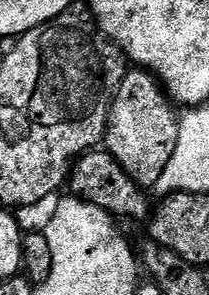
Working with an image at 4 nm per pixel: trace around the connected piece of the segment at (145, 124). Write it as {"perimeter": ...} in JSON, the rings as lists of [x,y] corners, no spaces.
{"perimeter":[[[131,68],[124,75],[107,115],[104,149],[120,163],[120,167],[143,189],[157,186],[172,151],[178,142],[179,118],[174,117],[175,106],[166,96],[161,81],[148,69]]]}

